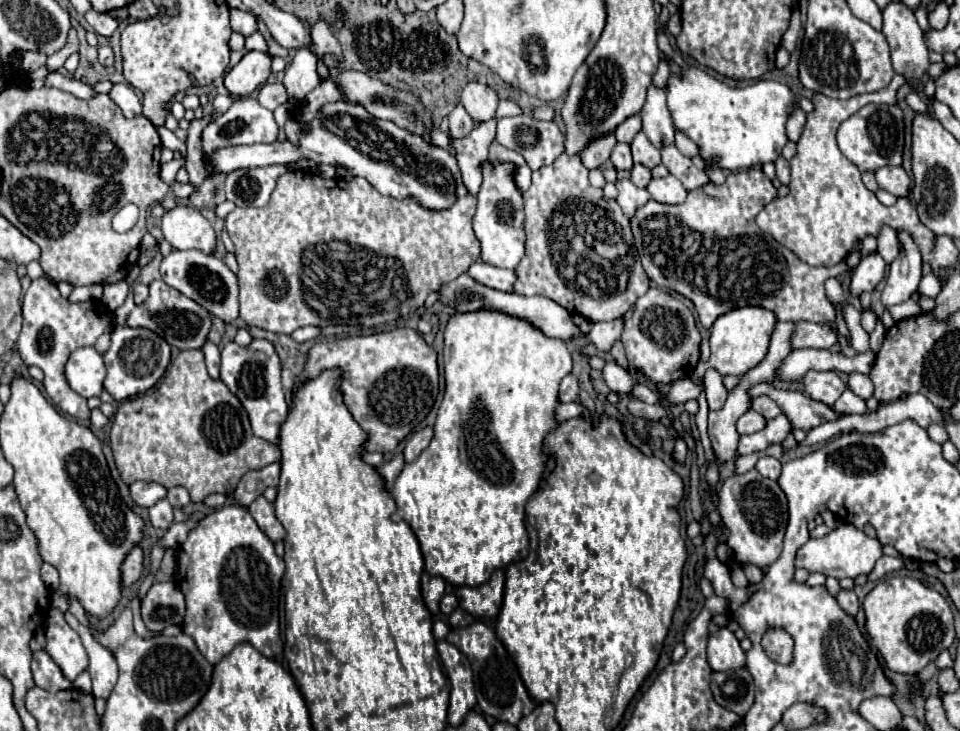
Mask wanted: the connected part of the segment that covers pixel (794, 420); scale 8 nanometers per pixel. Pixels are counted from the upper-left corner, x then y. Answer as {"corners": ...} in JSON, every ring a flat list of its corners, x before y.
{"corners":[[761,383,757,387,753,387,749,391,751,397,757,395,769,395,773,401,777,401,777,405,781,407,781,411,787,415,787,419,791,421,791,425,795,429,813,429,817,425,823,425,825,421,837,421,843,415,837,413,833,407,829,405,821,405,821,401,813,401,811,397,799,393,799,391,781,391,775,389,769,383]]}

